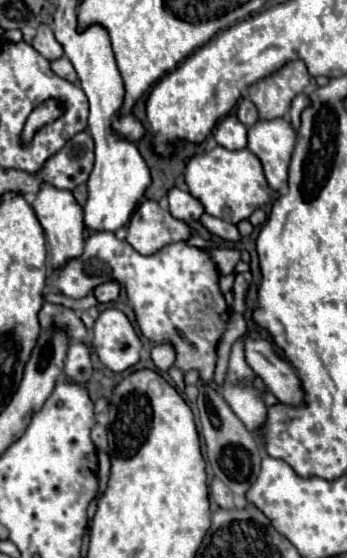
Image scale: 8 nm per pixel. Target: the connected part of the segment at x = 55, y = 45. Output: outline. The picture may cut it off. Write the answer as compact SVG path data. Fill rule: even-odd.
M48 25L38 27L38 33L36 33L34 41L32 41L32 47L42 57L46 57L48 61L56 61L56 59L60 59L64 55L62 45L56 41L56 37L54 37L54 33L52 33L52 29Z

